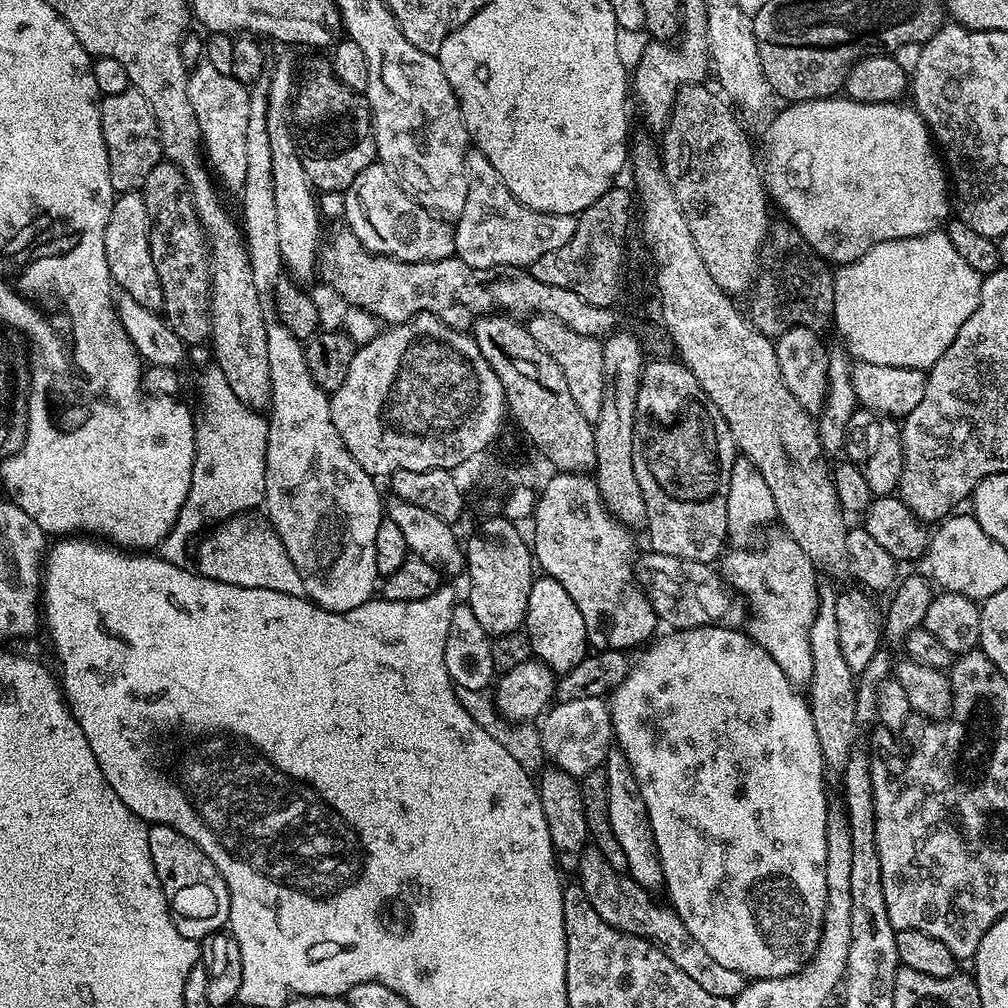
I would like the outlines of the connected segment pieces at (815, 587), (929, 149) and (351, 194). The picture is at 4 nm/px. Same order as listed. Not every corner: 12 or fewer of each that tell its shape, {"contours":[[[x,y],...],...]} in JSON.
{"contours":[[[792,536],[722,560],[746,631],[792,684],[814,670],[818,568]],[[908,102],[768,128],[766,191],[819,259],[935,232],[950,176]],[[374,162],[343,193],[347,228],[394,260],[447,260],[451,223]]]}

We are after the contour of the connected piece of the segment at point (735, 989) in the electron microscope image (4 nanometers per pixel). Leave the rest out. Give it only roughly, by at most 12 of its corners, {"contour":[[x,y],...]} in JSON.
{"contour":[[580,855],[578,883],[594,911],[684,964],[706,994],[733,1001],[745,976],[712,964],[667,903]]}

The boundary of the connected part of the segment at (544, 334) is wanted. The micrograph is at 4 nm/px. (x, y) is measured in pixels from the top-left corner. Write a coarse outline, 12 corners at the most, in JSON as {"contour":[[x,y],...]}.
{"contour":[[553,316],[528,332],[558,362],[574,406],[595,421],[604,398],[604,346]]}

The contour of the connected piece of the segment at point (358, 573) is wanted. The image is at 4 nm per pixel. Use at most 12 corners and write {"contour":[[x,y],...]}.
{"contour":[[268,324],[263,507],[327,612],[373,599],[377,481]]}

